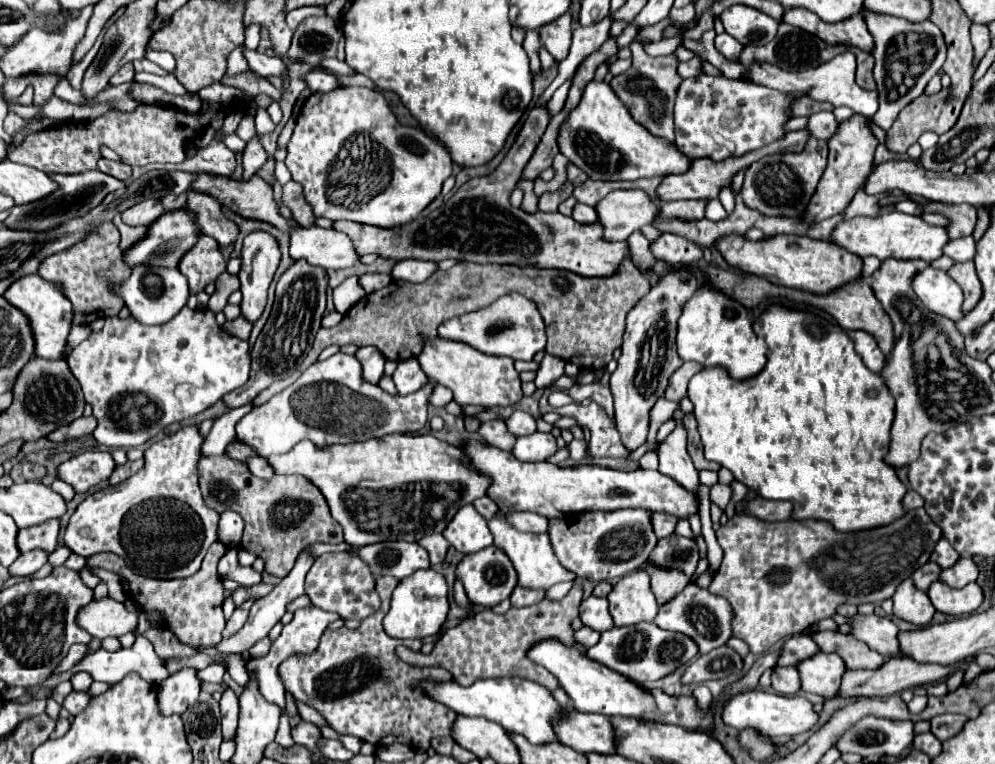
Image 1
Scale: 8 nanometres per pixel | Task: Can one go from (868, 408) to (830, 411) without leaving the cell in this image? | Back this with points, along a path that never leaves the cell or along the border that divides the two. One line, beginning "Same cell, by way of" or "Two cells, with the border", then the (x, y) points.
Same cell, by way of (854, 406)

